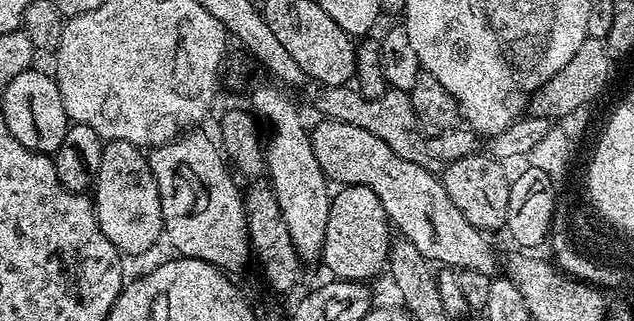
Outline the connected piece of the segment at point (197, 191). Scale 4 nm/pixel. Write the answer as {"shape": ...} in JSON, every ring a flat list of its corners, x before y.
{"shape":[[202,129,187,130,170,143,153,148,148,155,150,168,156,177,156,189,160,193,164,239,178,250,175,252,181,258,199,259,214,267,220,267,227,273,235,273,234,271,240,270,252,259,246,201,243,192,238,192,238,187,234,184,235,176,215,140,213,143,204,132,198,130]]}

